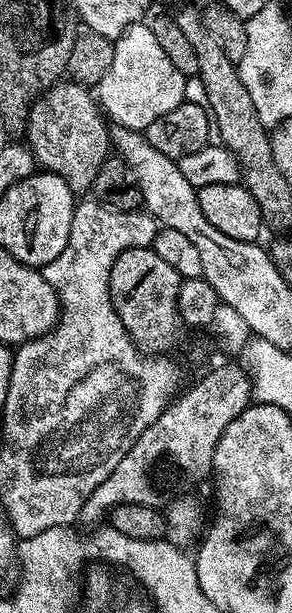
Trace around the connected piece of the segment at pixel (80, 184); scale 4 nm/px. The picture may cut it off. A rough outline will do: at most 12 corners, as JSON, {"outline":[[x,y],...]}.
{"outline":[[63,79],[30,104],[39,170],[76,195],[111,156],[95,94]]}

